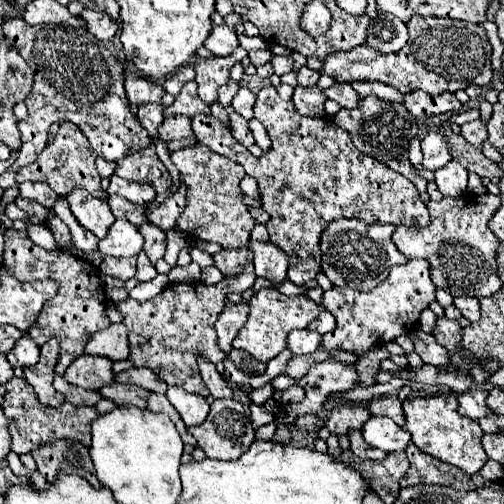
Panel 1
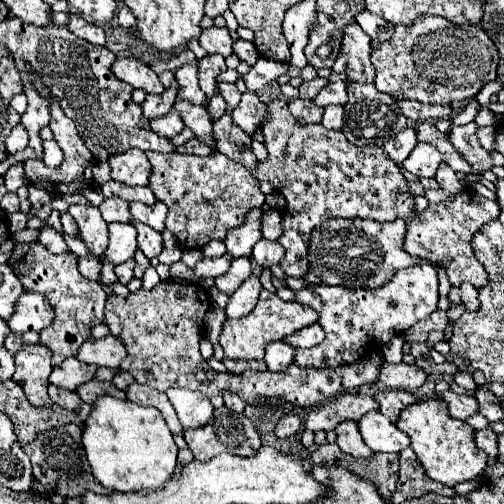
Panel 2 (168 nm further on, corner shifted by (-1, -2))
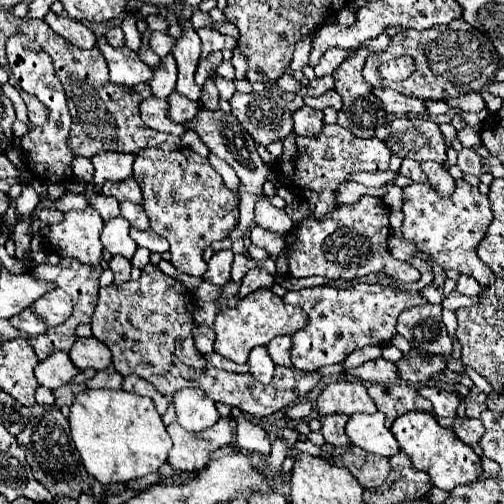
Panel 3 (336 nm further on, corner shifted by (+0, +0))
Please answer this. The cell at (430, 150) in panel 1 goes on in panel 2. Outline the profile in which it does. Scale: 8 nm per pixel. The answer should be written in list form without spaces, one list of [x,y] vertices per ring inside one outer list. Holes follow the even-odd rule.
[[[418,143],[408,155],[408,159],[402,163],[402,167],[422,179],[422,177],[434,177],[440,161],[442,161],[440,153],[432,145]]]

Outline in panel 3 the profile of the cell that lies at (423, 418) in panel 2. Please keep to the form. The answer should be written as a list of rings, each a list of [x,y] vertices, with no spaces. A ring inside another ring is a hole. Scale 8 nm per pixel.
[[[405,413],[391,425],[391,433],[399,439],[399,449],[409,455],[415,469],[425,471],[433,485],[453,491],[457,485],[475,483],[481,477],[481,459],[469,445],[463,445],[451,429],[443,429],[429,413]]]

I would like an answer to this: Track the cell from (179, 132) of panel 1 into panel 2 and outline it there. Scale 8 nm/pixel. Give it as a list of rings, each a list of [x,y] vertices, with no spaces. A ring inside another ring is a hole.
[[[172,109],[168,115],[164,115],[164,119],[154,119],[150,121],[150,127],[154,133],[158,133],[160,137],[174,137],[184,129],[184,123],[180,119],[180,113],[176,109]]]

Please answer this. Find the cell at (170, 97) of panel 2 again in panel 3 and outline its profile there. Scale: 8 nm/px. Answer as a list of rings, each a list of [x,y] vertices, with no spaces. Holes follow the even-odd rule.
[[[169,53],[161,63],[153,69],[153,81],[149,83],[153,89],[153,95],[159,99],[167,99],[171,91],[175,91],[177,83],[177,65],[175,57]]]

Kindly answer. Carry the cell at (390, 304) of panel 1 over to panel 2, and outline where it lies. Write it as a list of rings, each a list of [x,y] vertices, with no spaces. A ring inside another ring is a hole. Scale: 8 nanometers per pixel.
[[[420,261],[404,271],[398,271],[388,283],[378,289],[346,289],[330,285],[314,285],[310,289],[296,291],[296,301],[310,305],[320,315],[320,325],[326,331],[326,339],[312,347],[296,351],[296,363],[308,367],[342,367],[356,363],[380,349],[394,335],[402,335],[414,323],[428,319],[436,311],[438,303],[438,273],[432,263]]]

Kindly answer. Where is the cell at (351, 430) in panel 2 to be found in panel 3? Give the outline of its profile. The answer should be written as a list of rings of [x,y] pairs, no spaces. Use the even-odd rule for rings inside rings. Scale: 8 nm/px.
[[[327,415],[327,417],[319,417],[321,421],[321,433],[325,437],[327,443],[335,445],[335,447],[343,447],[343,445],[351,445],[351,441],[345,435],[345,423],[347,423],[347,415]]]

